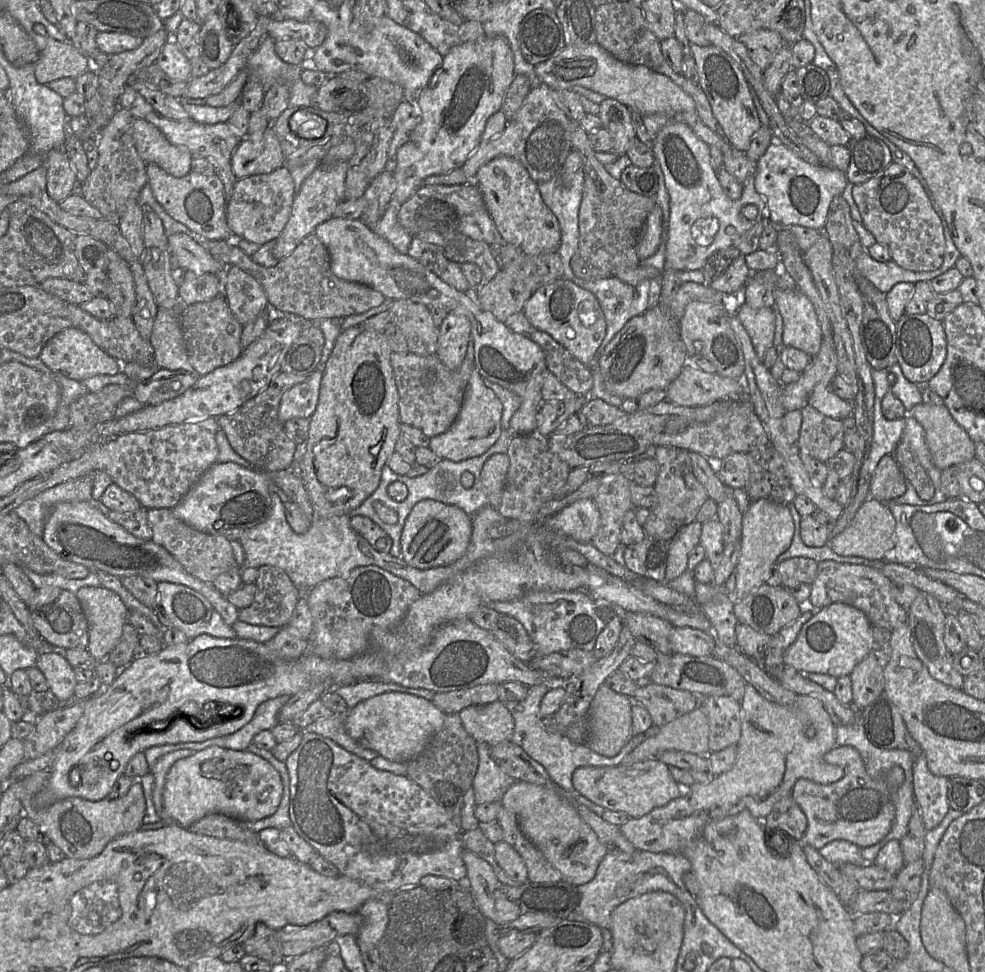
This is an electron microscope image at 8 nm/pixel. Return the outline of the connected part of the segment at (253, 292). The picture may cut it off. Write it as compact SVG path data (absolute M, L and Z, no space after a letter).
M228 266L226 270L223 295L231 313L243 326L254 321L269 307L259 282L237 266Z

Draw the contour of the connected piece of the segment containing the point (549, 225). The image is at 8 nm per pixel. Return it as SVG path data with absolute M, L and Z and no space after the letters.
M508 156L489 161L478 169L476 185L503 242L530 255L557 251L561 240L559 222L544 203L538 183L519 161Z

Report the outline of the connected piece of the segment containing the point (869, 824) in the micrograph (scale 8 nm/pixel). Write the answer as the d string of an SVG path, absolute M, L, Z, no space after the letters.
M835 746L824 755L824 761L844 769L844 776L831 784L819 784L800 778L791 795L807 818L803 844L817 850L833 840L847 840L863 848L882 840L891 830L895 818L895 804L891 789L901 786L905 779L902 767L894 766L883 778L871 777L857 749L852 746Z

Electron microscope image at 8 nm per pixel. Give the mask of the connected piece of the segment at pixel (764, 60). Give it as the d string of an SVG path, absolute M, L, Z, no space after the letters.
M765 29L735 38L746 47L749 56L762 71L772 63L775 55L786 43L778 32Z

